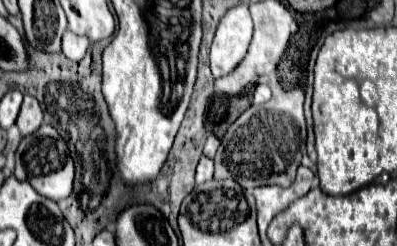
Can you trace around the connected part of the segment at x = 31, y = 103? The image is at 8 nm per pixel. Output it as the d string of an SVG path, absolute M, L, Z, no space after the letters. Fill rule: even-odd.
M25 95L21 113L17 117L17 127L19 127L21 135L25 137L25 135L31 135L33 131L37 131L41 127L41 121L43 121L43 111L41 111L39 101L31 95Z

